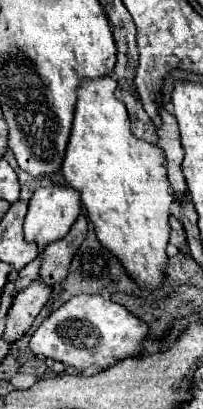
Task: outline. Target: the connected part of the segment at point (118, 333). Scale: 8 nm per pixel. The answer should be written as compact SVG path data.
M76 295L36 329L30 339L30 349L38 357L50 357L80 371L88 367L108 369L122 359L140 357L146 335L148 325L122 305L100 295Z

